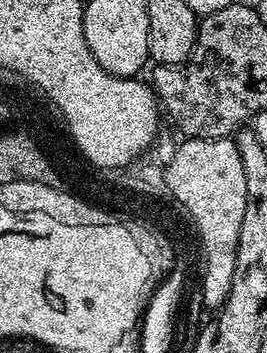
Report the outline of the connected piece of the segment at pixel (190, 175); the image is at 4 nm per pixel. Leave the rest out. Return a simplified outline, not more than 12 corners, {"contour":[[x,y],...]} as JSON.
{"contour":[[235,140],[186,145],[169,180],[200,221],[202,298],[232,291],[246,171]]}

